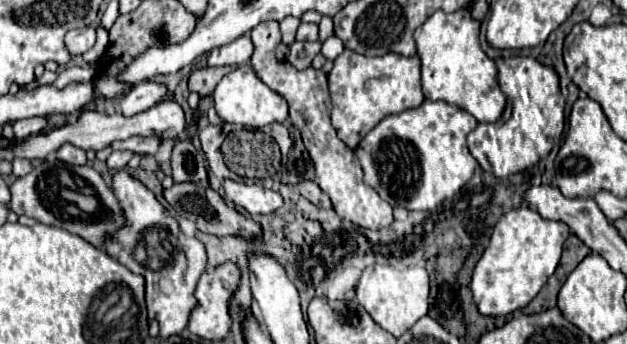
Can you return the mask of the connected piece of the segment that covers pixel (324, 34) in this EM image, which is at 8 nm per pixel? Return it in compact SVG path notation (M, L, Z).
M323 16L320 23L318 24L318 28L319 41L324 42L327 38L334 34L334 25L332 18Z

